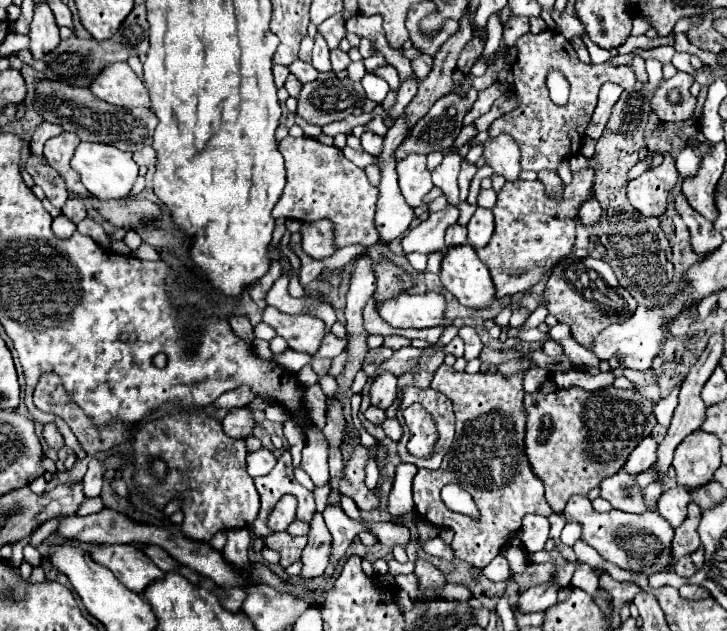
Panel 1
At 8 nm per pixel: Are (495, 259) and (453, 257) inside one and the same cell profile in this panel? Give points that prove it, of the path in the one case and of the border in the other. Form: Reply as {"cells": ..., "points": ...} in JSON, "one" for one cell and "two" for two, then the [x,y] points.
{"cells":"two","points":[[476,251],[478,258],[485,262],[489,268],[490,276],[496,287],[497,299]]}

